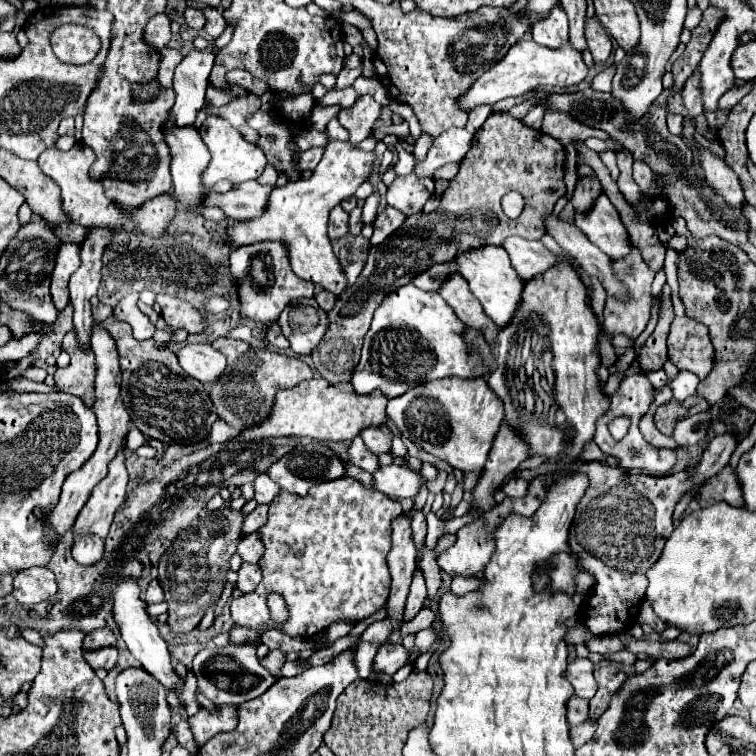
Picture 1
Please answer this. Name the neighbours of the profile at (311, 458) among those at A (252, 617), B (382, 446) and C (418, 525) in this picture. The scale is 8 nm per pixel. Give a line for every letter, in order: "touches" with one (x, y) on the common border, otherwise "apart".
A: touches (311, 487)
B: apart
C: apart

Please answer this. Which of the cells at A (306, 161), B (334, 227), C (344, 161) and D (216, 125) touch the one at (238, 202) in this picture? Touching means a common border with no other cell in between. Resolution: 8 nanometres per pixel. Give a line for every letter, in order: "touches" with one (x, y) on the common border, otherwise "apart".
A: apart
B: apart
C: touches (260, 213)
D: touches (243, 182)

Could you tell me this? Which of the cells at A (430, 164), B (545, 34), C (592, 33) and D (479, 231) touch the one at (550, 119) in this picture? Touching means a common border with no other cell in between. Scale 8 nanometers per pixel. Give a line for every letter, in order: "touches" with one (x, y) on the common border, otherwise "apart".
A: apart
B: apart
C: apart
D: touches (552, 137)

